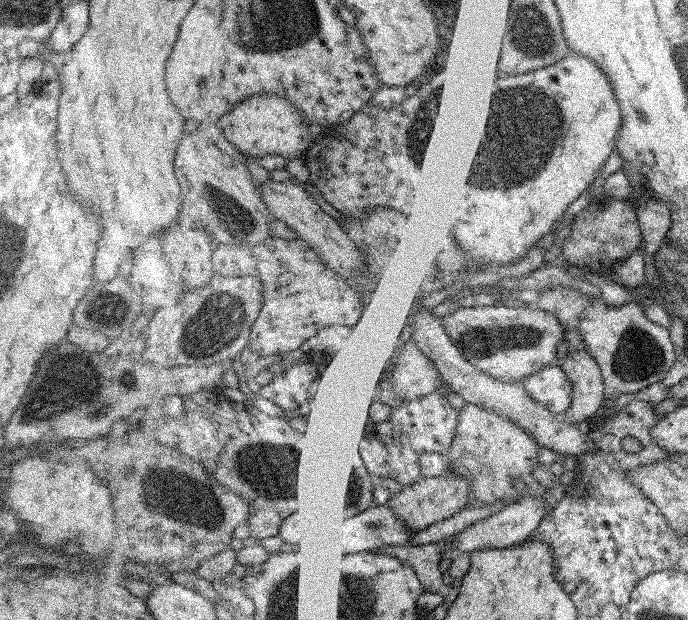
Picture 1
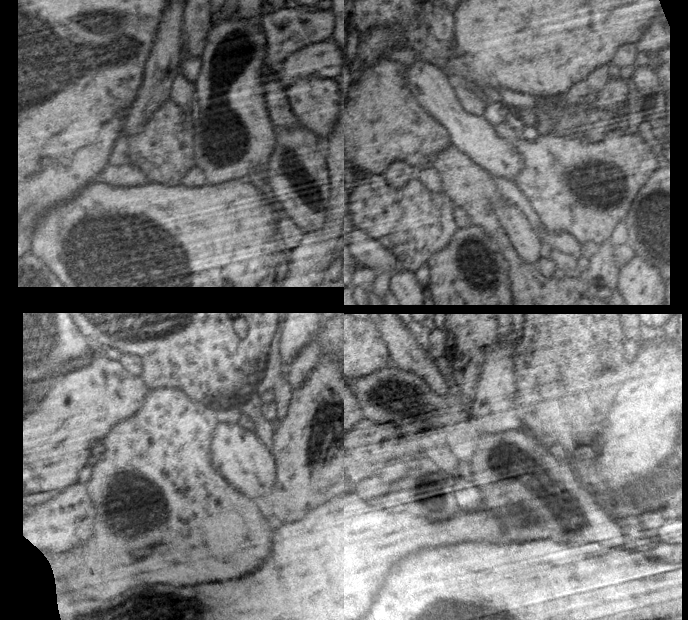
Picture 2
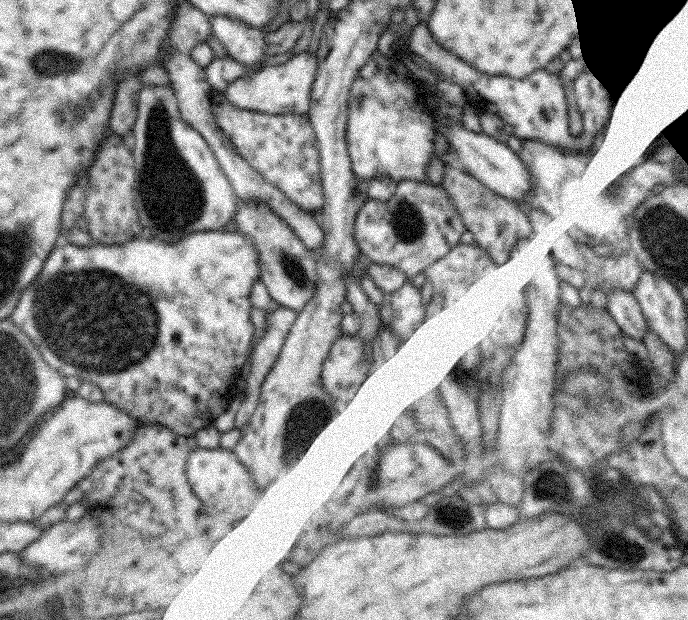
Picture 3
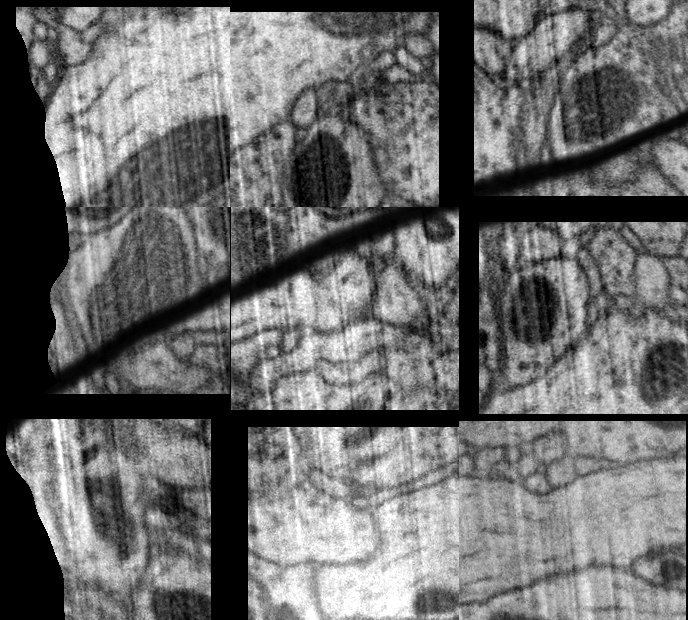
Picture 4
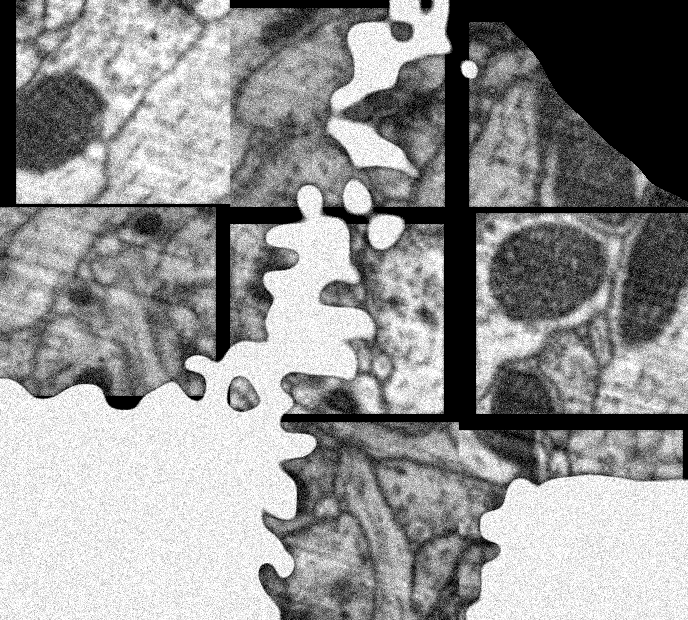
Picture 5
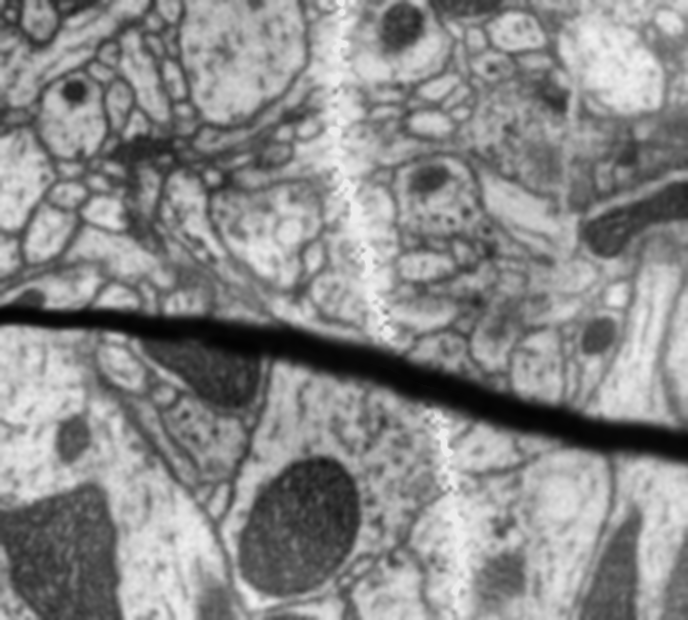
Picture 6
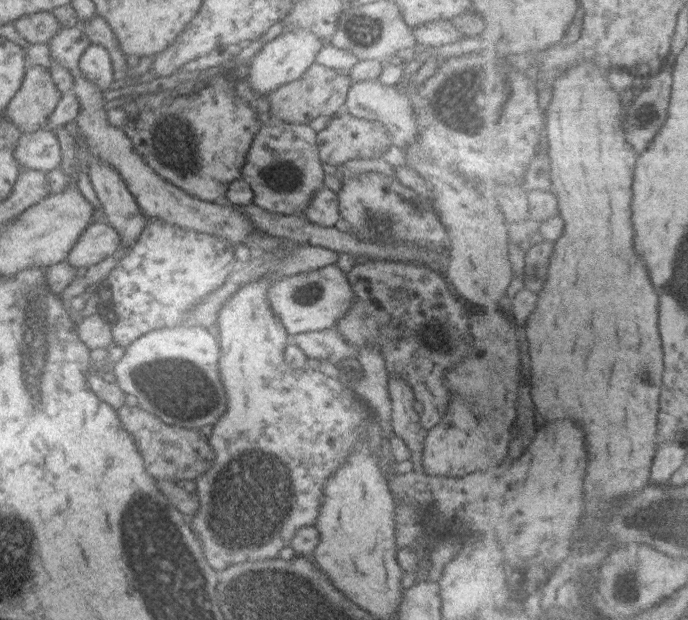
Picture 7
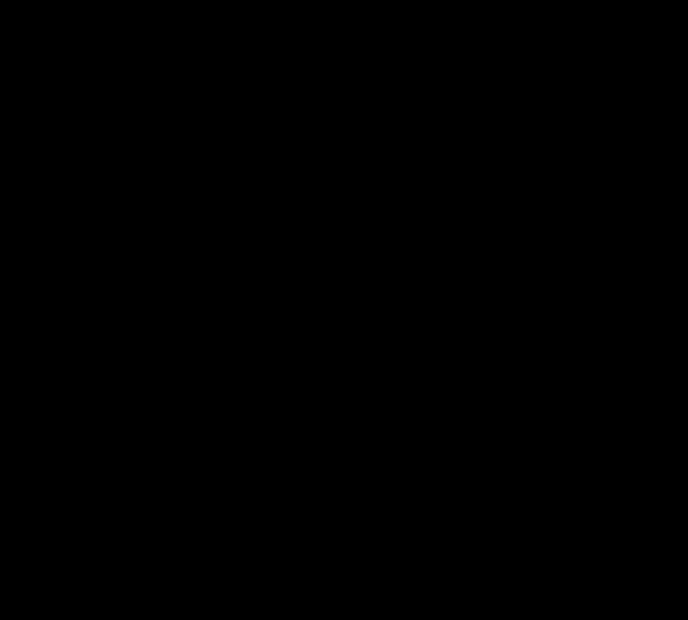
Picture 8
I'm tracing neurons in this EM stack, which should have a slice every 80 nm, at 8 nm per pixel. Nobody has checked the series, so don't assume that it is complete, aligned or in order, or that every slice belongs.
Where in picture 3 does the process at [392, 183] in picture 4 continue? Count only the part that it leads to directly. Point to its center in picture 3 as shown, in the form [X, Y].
[285, 152]

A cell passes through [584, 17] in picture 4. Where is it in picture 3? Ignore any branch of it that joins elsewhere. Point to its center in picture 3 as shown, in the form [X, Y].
[285, 89]

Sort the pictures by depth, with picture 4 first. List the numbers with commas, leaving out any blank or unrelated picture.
4, 7, 5, 3, 6, 2, 1

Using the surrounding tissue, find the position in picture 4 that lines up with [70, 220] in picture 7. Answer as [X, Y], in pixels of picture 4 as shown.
[502, 8]

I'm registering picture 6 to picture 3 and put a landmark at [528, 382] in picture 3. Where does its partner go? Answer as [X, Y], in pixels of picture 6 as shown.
[503, 203]

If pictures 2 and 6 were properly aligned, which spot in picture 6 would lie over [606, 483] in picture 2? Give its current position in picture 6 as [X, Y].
[666, 148]

